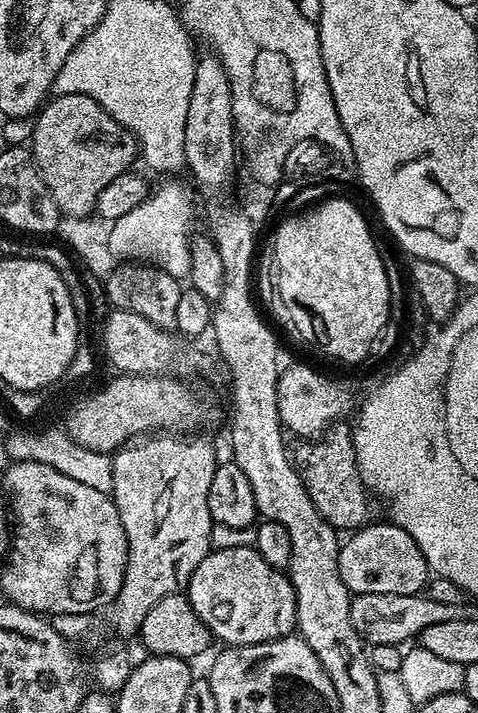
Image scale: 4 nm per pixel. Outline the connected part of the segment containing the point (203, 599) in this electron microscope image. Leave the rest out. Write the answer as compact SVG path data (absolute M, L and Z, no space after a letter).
M255 546L217 548L208 553L188 580L186 595L194 614L224 646L261 644L293 635L296 626L294 586L281 569L270 566Z

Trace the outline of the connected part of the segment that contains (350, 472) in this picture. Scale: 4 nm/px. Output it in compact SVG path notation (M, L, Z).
M344 422L333 424L324 431L323 436L301 443L304 445L294 452L294 463L304 482L304 489L308 491L310 502L314 502L318 514L322 514L322 518L326 518L326 522L330 522L330 526L337 530L363 528L369 519L370 493L360 477L352 433L349 425L346 425Z

